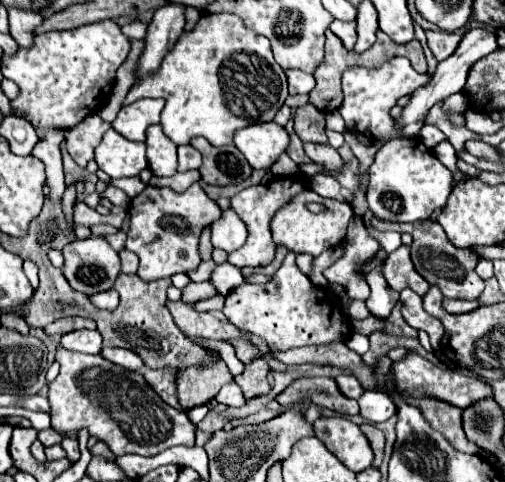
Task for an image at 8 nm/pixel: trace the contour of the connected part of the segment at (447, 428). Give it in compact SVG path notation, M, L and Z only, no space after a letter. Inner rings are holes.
M420 399L420 403L416 403L416 407L420 407L424 411L424 417L428 419L428 423L432 423L432 427L436 427L452 443L452 447L456 447L462 453L486 457L480 447L476 447L474 443L468 443L468 439L464 439L458 407L448 407L448 403L436 403L436 399Z

